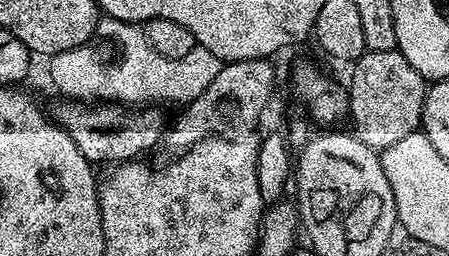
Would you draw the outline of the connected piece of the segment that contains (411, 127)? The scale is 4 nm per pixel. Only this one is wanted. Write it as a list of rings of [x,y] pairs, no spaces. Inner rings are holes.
[[[397,49],[368,51],[360,60],[353,62],[352,69],[354,74],[348,84],[348,121],[354,124],[352,132],[355,137],[369,149],[381,151],[392,147],[392,143],[400,143],[404,135],[419,132],[428,85],[402,53]]]

